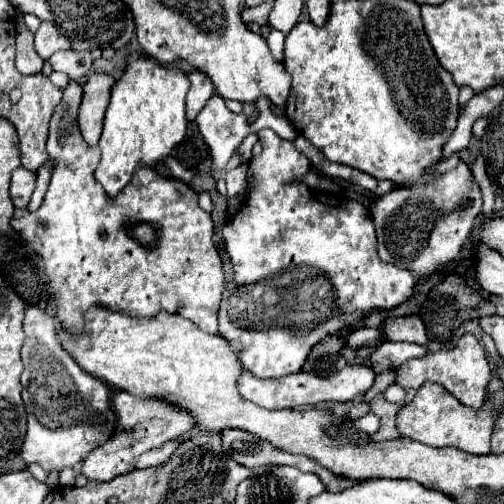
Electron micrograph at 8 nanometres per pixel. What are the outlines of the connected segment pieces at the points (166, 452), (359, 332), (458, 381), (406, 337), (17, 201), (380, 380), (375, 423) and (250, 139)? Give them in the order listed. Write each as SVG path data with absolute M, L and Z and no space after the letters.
M169 440L165 444L161 444L159 448L153 448L149 452L145 452L139 460L137 460L137 468L151 468L151 466L159 466L165 464L165 460L169 460L169 456L177 450L177 444L181 444L183 440Z
M359 328L351 331L346 345L351 348L357 348L363 343L376 344L381 338L379 328Z
M465 332L461 334L461 338L457 340L455 348L451 350L437 350L425 358L415 358L415 360L407 360L405 364L401 364L397 368L397 374L399 374L399 384L405 388L407 392L407 402L413 400L417 388L423 384L423 382L437 382L441 386L445 386L449 392L453 392L453 396L463 402L465 406L471 406L471 408L479 408L483 404L483 398L485 398L485 386L487 386L487 380L489 380L489 372L491 372L491 366L489 366L489 360L487 360L487 354L483 350L483 346L479 344L479 340L471 334L471 332Z
M403 316L403 318L387 318L383 322L385 336L389 340L401 340L401 342L415 342L415 344L427 344L425 326L419 316Z
M17 168L13 172L11 198L13 198L15 208L27 208L27 204L31 200L31 194L35 190L35 180L37 180L37 174L27 172L25 168Z
M395 370L384 371L375 377L374 385L366 392L363 401L371 401L378 393L383 393L391 384L395 382Z
M369 412L367 416L363 416L363 418L359 418L359 420L351 420L353 422L353 426L357 428L357 430L361 430L361 432L365 432L365 434L375 434L377 432L377 428L381 426L379 422L379 418L373 414L373 412Z
M249 134L249 136L247 136L247 138L237 146L235 154L239 156L241 162L247 162L247 160L251 158L251 148L255 146L255 142L257 142L257 134Z

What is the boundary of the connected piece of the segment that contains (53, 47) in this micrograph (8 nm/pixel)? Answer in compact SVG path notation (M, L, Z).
M41 22L39 30L35 32L35 50L44 59L52 56L57 50L71 48L71 42L57 32L51 22Z

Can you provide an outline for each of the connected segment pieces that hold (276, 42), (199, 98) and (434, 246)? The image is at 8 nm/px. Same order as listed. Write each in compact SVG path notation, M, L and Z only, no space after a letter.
M271 30L271 34L267 36L267 46L277 62L283 60L283 42L285 42L285 34L279 30Z
M195 70L187 74L191 80L191 88L187 94L187 120L195 120L207 100L213 96L213 84L207 74Z
M465 162L435 180L409 188L397 188L381 196L373 206L379 258L383 262L409 268L421 278L431 276L459 256L459 250L463 248L473 222L481 212L481 204L481 190Z

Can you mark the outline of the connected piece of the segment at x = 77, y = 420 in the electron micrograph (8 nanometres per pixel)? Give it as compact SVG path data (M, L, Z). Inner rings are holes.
M29 306L25 312L23 330L27 334L27 340L21 350L21 358L25 364L25 370L21 374L21 384L23 384L23 402L27 410L27 436L21 448L21 458L25 464L37 462L45 472L61 472L63 468L73 468L79 462L83 462L85 456L93 452L93 448L105 444L115 434L117 414L111 404L113 394L107 384L83 372L71 360L71 356L61 348L61 344L55 338L55 318L51 312Z

